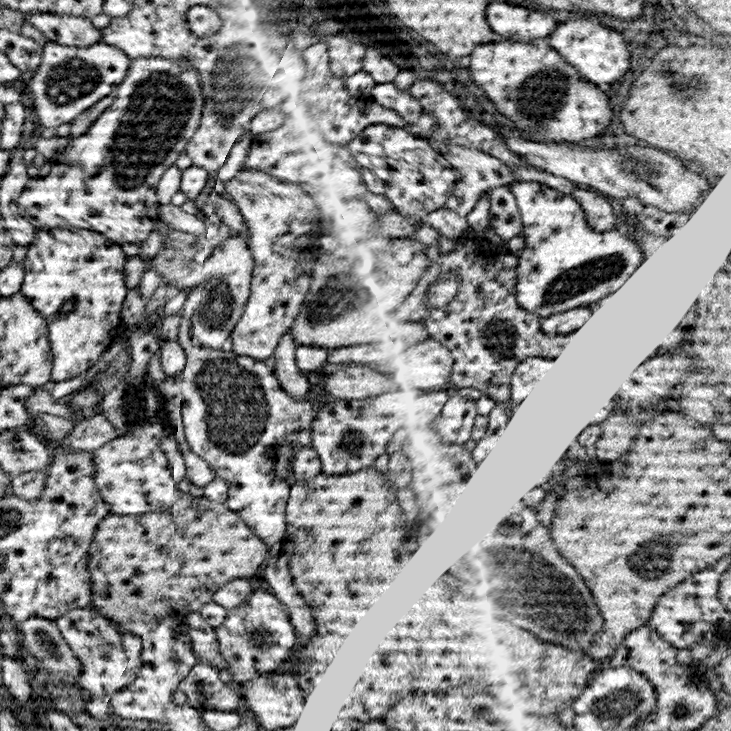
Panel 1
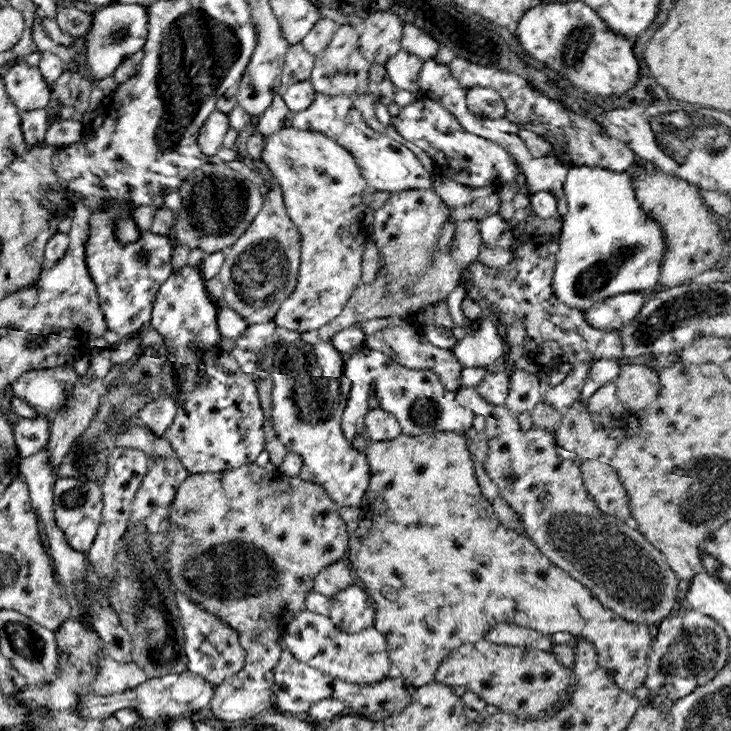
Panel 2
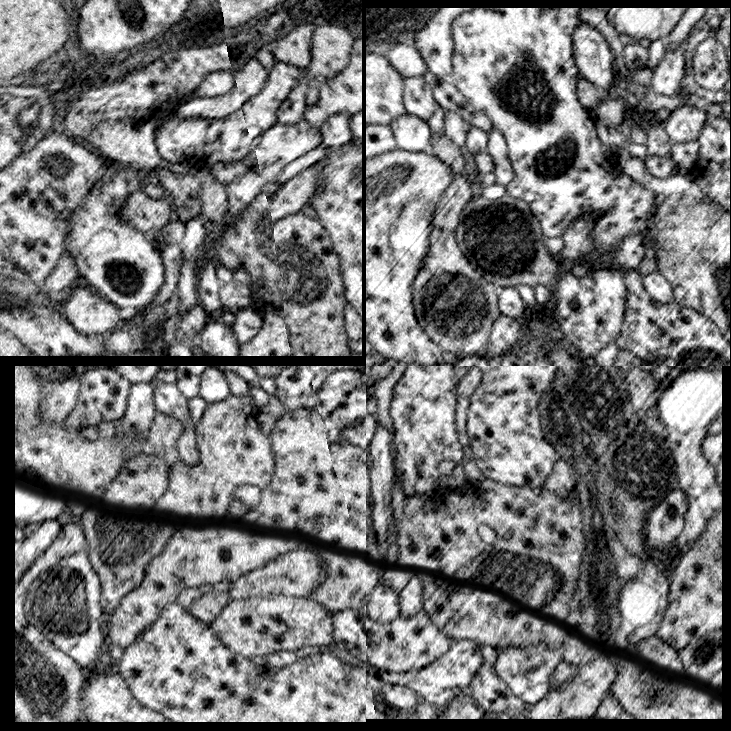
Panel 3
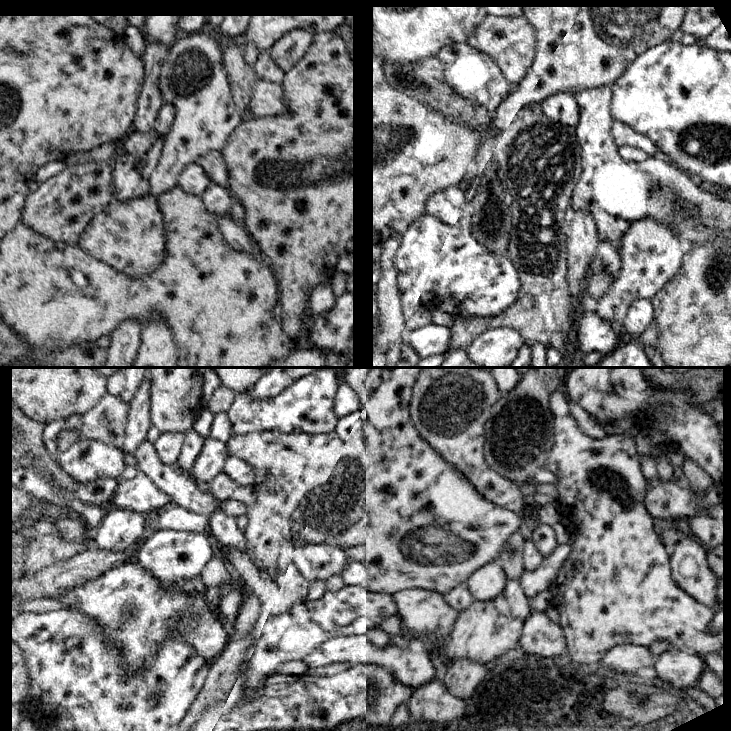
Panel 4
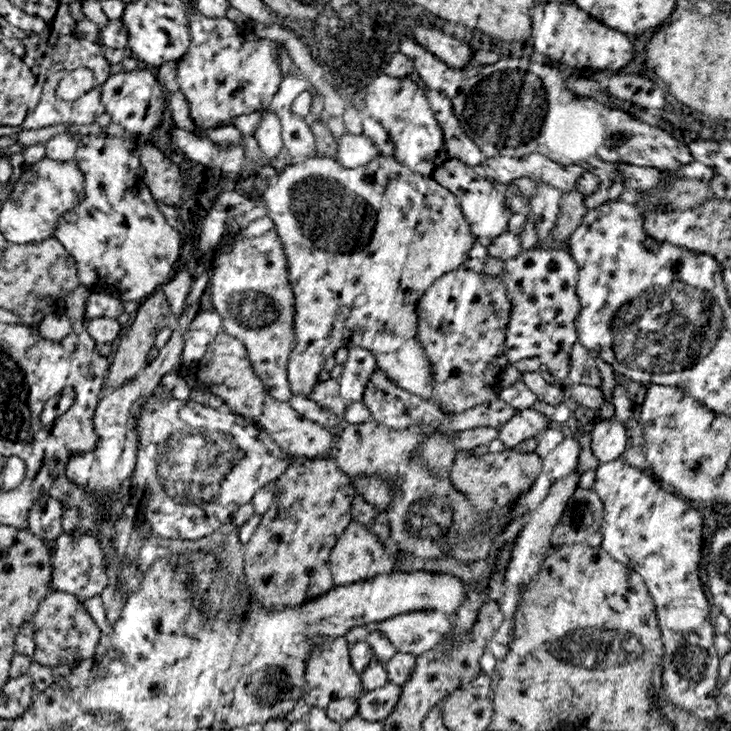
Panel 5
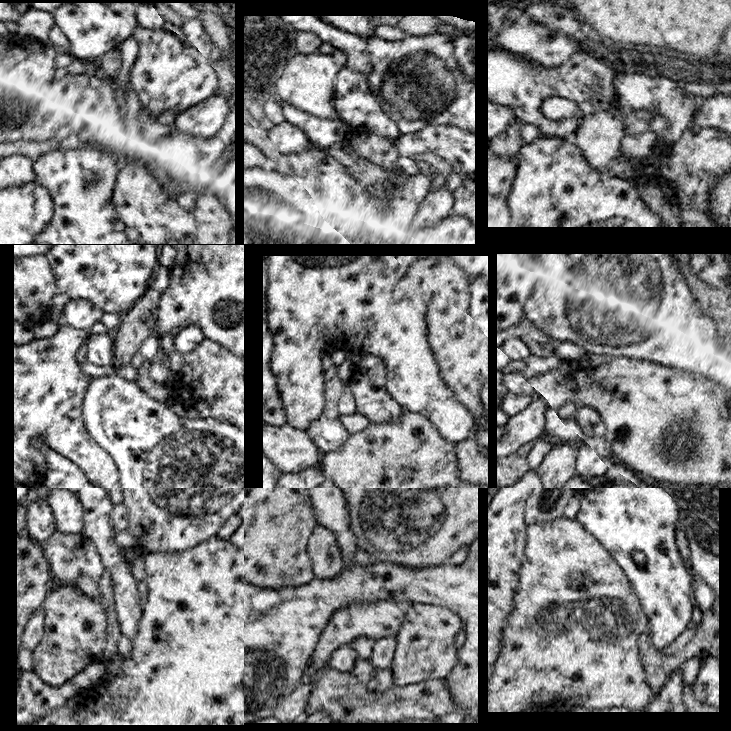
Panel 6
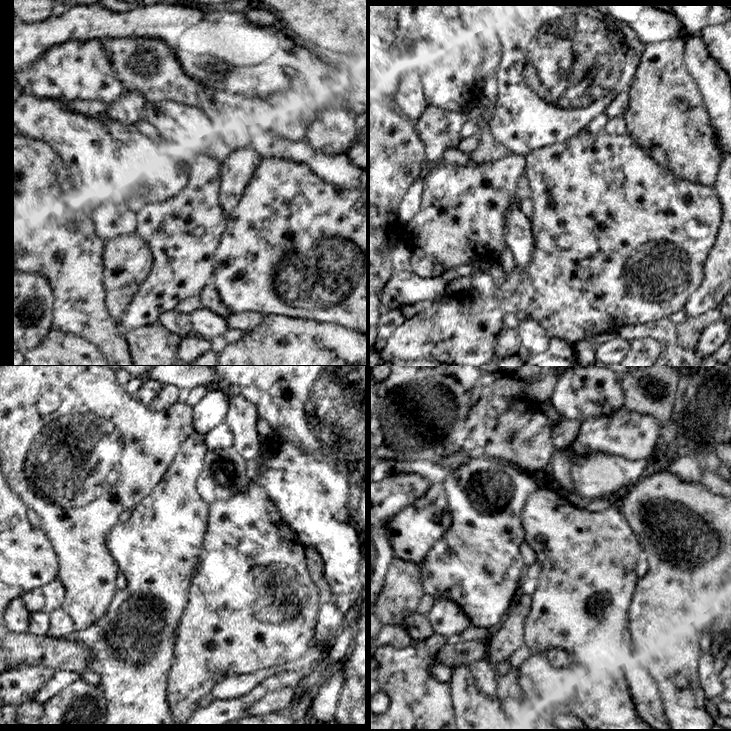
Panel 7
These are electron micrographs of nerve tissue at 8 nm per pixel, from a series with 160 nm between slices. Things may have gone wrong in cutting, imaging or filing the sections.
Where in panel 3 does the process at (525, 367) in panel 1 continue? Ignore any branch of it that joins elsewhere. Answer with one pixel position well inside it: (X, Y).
(168, 399)

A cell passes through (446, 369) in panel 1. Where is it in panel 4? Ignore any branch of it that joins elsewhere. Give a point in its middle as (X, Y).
(211, 463)

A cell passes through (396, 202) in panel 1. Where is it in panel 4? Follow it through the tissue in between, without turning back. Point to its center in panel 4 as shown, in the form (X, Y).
(293, 633)

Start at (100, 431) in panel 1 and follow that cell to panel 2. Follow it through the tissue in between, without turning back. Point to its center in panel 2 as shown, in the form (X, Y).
(157, 416)

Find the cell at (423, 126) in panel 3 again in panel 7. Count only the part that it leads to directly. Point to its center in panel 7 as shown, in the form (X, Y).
(110, 166)

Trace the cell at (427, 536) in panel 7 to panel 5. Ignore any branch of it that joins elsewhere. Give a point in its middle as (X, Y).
(45, 190)

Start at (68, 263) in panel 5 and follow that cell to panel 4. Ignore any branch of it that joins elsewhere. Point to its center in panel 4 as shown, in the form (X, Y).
(699, 315)

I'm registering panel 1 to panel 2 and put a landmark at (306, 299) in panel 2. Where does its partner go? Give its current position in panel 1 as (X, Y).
(261, 325)

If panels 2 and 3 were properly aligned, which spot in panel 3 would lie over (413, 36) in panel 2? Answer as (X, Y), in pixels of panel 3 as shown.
(300, 51)

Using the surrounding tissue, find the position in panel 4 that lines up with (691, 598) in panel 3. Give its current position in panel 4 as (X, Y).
(518, 49)

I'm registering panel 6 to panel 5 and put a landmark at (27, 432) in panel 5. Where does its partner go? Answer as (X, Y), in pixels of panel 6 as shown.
(18, 447)

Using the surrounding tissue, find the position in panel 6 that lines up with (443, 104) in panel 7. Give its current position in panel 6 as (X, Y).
(67, 518)

